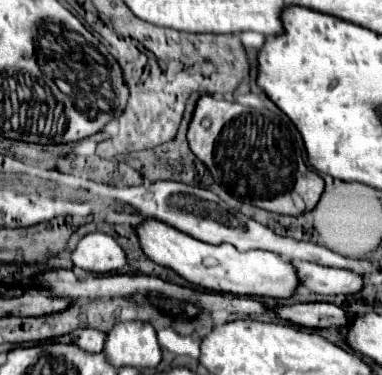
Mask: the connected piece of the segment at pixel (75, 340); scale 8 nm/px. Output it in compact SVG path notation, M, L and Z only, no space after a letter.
M78 329L78 331L72 331L64 343L78 345L86 353L100 353L104 347L104 339L106 335L96 329Z

